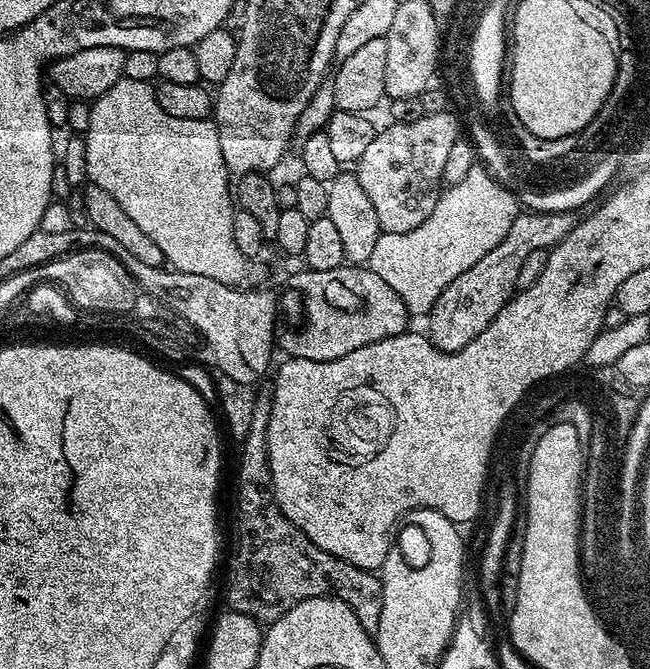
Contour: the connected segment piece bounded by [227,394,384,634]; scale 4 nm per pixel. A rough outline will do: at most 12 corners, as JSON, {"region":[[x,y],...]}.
{"region":[[271,395],[236,468],[227,607],[271,622],[335,596],[375,634],[379,575],[314,546],[276,505]]}

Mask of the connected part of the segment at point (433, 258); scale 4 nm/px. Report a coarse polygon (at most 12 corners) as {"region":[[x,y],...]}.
{"region":[[441,193],[406,234],[381,232],[371,268],[408,308],[434,302],[508,236]]}

